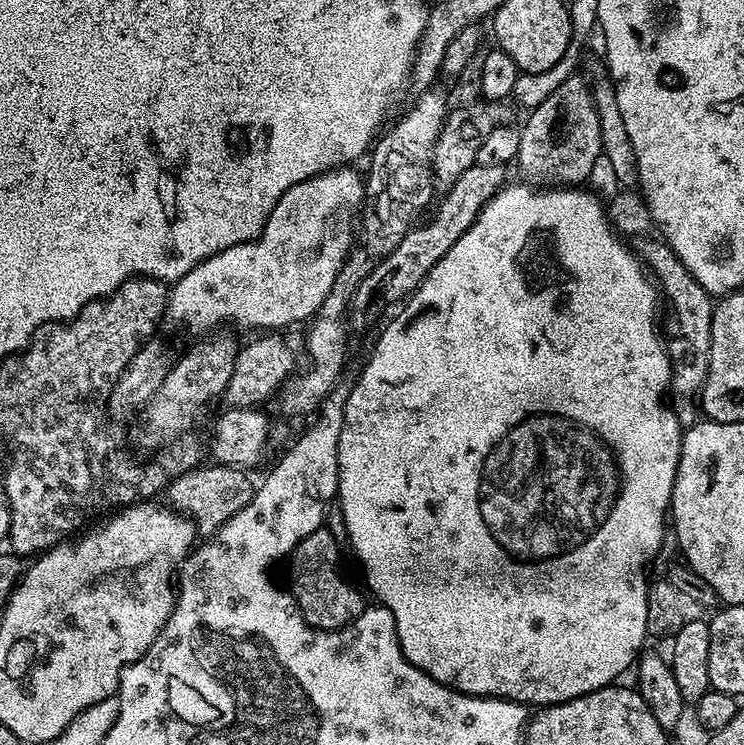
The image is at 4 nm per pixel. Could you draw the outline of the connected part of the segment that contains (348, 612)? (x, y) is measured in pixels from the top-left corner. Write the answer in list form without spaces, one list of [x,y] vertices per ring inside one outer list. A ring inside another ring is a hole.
[[[321,526],[318,530],[312,531],[304,536],[302,542],[295,545],[289,558],[290,564],[290,585],[289,591],[296,600],[303,618],[312,628],[322,629],[324,631],[339,631],[349,622],[354,621],[364,612],[366,601],[359,590],[354,588],[340,573],[340,548],[335,536],[327,529]]]

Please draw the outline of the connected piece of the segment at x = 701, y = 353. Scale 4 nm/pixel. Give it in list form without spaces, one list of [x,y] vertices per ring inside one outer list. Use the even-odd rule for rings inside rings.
[[[660,238],[650,239],[643,241],[645,244],[638,248],[638,255],[650,269],[655,283],[662,289],[662,332],[667,337],[668,359],[672,362],[672,377],[668,379],[666,396],[681,429],[687,430],[694,427],[702,416],[698,397],[704,388],[710,364],[710,330],[714,300],[697,282],[694,274],[686,270],[686,266],[668,243]]]

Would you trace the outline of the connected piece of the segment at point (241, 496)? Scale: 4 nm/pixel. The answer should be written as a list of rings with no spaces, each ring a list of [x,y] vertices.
[[[209,463],[209,468],[197,466],[190,471],[175,476],[166,489],[167,503],[183,510],[188,519],[196,525],[197,533],[201,537],[207,538],[214,535],[222,525],[230,522],[242,506],[246,506],[252,501],[254,483],[247,471],[236,467],[234,464]]]

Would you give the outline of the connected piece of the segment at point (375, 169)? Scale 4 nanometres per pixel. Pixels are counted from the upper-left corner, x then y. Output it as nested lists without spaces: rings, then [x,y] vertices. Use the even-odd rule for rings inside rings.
[[[436,91],[419,93],[412,109],[388,133],[385,131],[375,141],[370,152],[372,165],[366,171],[366,196],[374,198],[377,206],[385,208],[390,206],[390,202],[398,202],[405,214],[411,214],[415,208],[424,208],[428,203],[433,203],[433,185],[430,183],[433,179],[432,148],[450,111],[447,95],[443,91]]]

